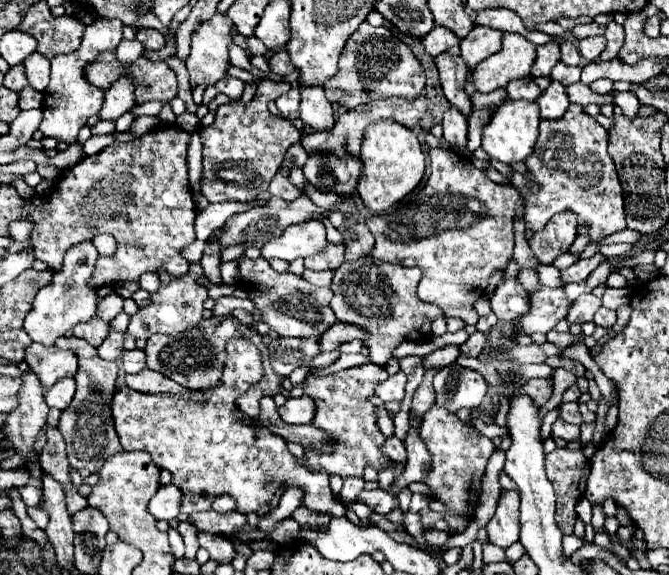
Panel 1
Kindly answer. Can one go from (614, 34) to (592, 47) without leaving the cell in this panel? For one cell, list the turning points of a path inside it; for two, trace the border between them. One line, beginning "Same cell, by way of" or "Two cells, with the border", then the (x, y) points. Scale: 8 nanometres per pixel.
Two cells, with the border (594, 61), (606, 49), (607, 40), (604, 35)

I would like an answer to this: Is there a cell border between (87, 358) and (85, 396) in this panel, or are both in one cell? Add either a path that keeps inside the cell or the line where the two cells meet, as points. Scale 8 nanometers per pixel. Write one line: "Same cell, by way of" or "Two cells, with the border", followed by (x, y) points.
Same cell, by way of (95, 379)

